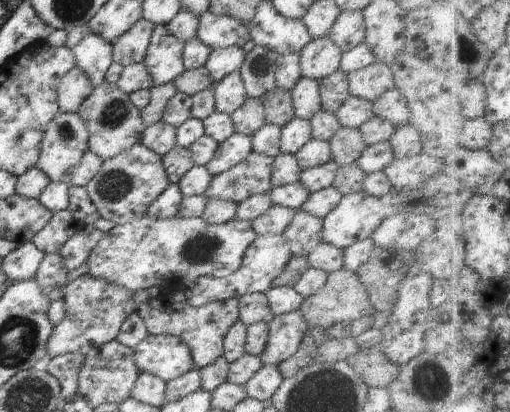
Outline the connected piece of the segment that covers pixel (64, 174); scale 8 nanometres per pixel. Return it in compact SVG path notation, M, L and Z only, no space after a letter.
M60 113L47 123L35 168L43 171L52 182L70 184L75 167L88 150L88 135L89 132L79 114Z

